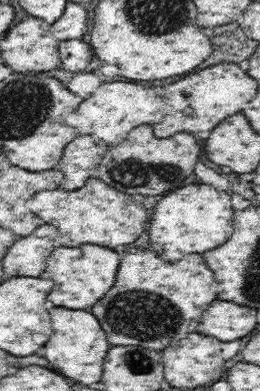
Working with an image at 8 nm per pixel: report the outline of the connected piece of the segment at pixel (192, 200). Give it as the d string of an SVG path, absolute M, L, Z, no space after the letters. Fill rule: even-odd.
M189 184L169 192L161 202L157 202L149 240L153 250L163 256L163 260L181 260L183 254L199 254L213 250L229 240L233 234L233 206L227 192L217 192L213 186Z

